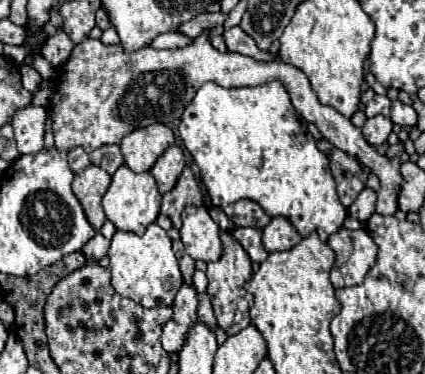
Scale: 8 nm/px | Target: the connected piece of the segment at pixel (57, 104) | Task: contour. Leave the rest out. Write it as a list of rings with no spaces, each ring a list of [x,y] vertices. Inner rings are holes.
[[[210,30],[203,31],[192,45],[168,51],[144,47],[134,53],[124,53],[120,45],[104,45],[98,39],[86,39],[84,43],[74,45],[72,55],[60,69],[60,77],[50,99],[56,149],[70,151],[74,147],[82,147],[86,153],[90,153],[102,145],[120,145],[122,137],[134,129],[148,127],[152,123],[168,125],[182,117],[186,105],[206,81],[214,81],[220,87],[248,87],[280,81],[290,93],[292,105],[300,117],[314,123],[324,139],[328,139],[336,149],[356,155],[356,159],[380,179],[376,213],[394,215],[398,211],[398,191],[402,187],[400,157],[390,159],[378,153],[366,143],[360,129],[354,127],[348,117],[340,115],[334,107],[320,105],[316,93],[308,85],[308,77],[300,69],[282,63],[280,59],[264,63],[240,53],[222,55],[210,45],[209,33]]]

